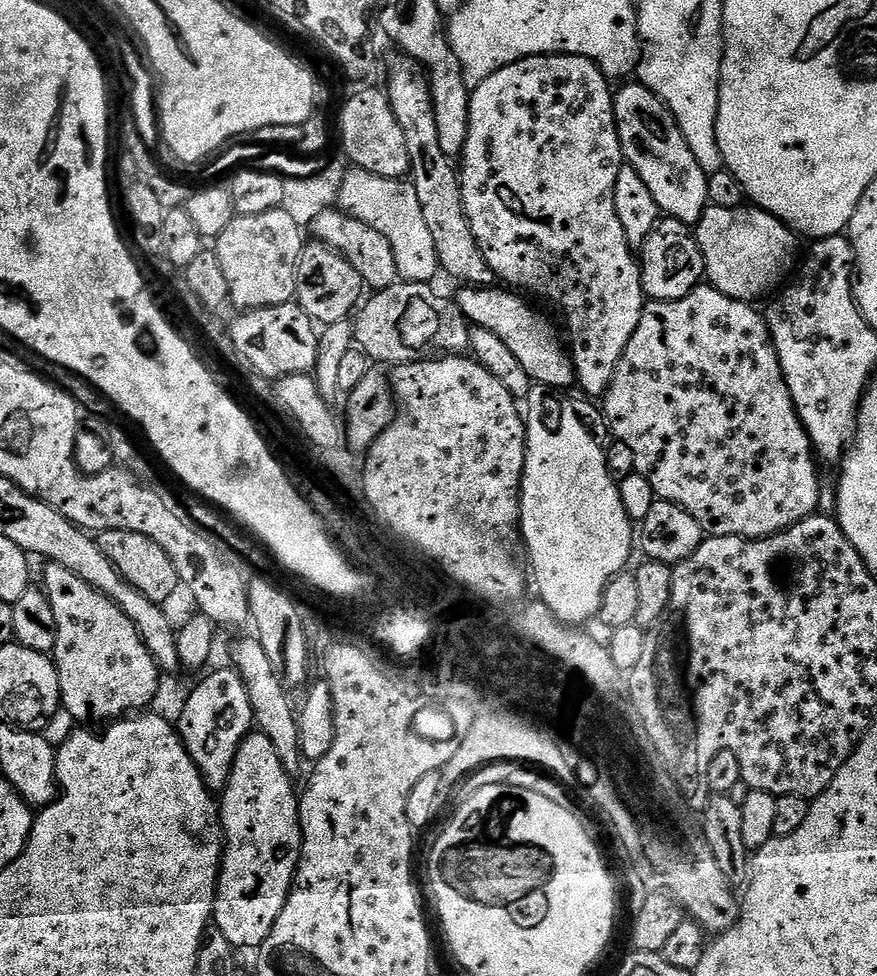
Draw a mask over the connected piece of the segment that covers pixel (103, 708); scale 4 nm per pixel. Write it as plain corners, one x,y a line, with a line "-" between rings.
54,563
47,565
44,572
42,590
47,593
50,608
54,610
56,623
56,651
54,659
58,670
58,686
60,687
60,703
77,722
84,726
103,725
129,714
139,713
156,696
160,688
162,670
156,665
146,642
138,634
134,622
122,614
122,610
108,596
94,590
78,574
66,570

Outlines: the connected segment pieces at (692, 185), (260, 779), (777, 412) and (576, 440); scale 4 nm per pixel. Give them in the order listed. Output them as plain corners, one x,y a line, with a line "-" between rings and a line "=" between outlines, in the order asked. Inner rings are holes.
628,82
615,93
616,124
626,164
638,172
648,190
654,194
665,217
694,226
710,207
708,202
709,173
698,166
686,134
678,126
671,110
645,84
-
633,83
633,84
632,84
-
625,87
625,88
624,88
=
256,730
245,738
234,758
230,782
224,788
222,799
219,801
220,822
224,825
224,854
220,861
220,882
216,885
216,908
212,912
215,931
226,934
226,942
230,942
233,948
237,950
243,950
243,948
259,949
260,945
266,942
266,938
270,938
270,930
274,930
274,922
278,922
278,918
288,901
288,896
292,893
292,879
296,877
296,868
300,864
300,847
304,841
304,836
300,833
298,788
292,785
292,780
293,777
286,770
286,766
282,766
282,758
278,758
278,753
274,750
270,738
266,738
266,734
=
711,286
695,288
693,292
686,294
686,298
653,300
645,303
644,313
638,322
638,330
634,330
634,338
630,338
614,370
612,384
602,397
608,428
628,447
628,452
632,455
631,467
640,472
642,478
646,478
646,482
650,482
656,497
666,502
674,502
690,514
694,514
694,518
698,518
698,526
702,526
705,537
741,536
747,540
760,540
763,536
773,536
782,530
792,528
819,509
816,507
820,504
820,476
816,473
818,460
814,455
812,439
808,437
804,423
796,413
794,398
784,380
780,355
776,352
776,343
772,341
768,321
752,308
755,307
749,301
735,300
=
533,383
531,387
532,389
528,392
528,408
526,404
528,445
526,446
524,477
520,487
520,535
523,547
526,549
527,559
530,561
530,572
534,577
534,588
536,584
537,590
540,591
537,592
539,599
543,600
546,606
550,606
552,613
562,623
584,626
599,613
602,606
602,594
606,590
608,583
629,567
628,559
632,556
632,548
634,552
634,522
628,517
626,506
622,504
617,477
612,477
612,472
608,469
608,460
604,457
604,452
600,449
599,442
592,437
591,430
584,425
584,420
580,417
579,410
564,397
567,395
563,391
547,388
545,384

